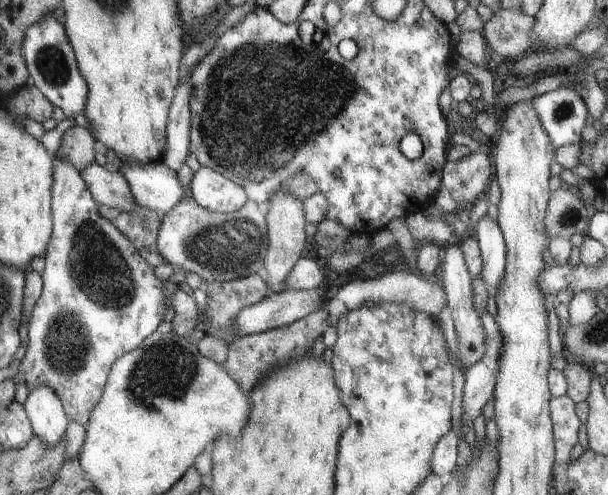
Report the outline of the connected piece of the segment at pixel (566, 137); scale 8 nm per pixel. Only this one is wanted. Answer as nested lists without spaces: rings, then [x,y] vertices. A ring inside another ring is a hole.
[[[560,87],[547,93],[540,92],[532,99],[531,104],[539,114],[541,125],[545,128],[546,134],[550,137],[556,150],[569,144],[581,142],[580,132],[586,124],[588,105],[573,87]]]

